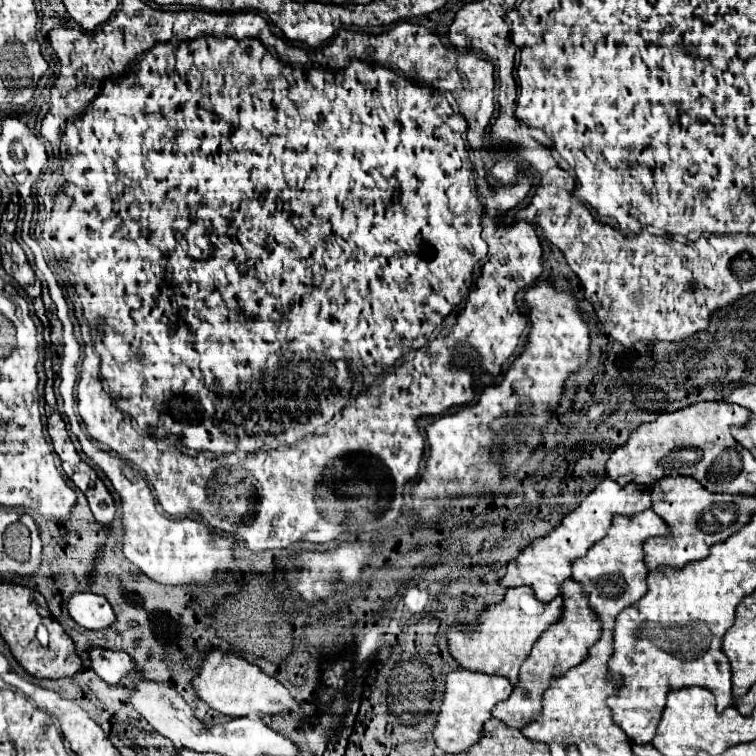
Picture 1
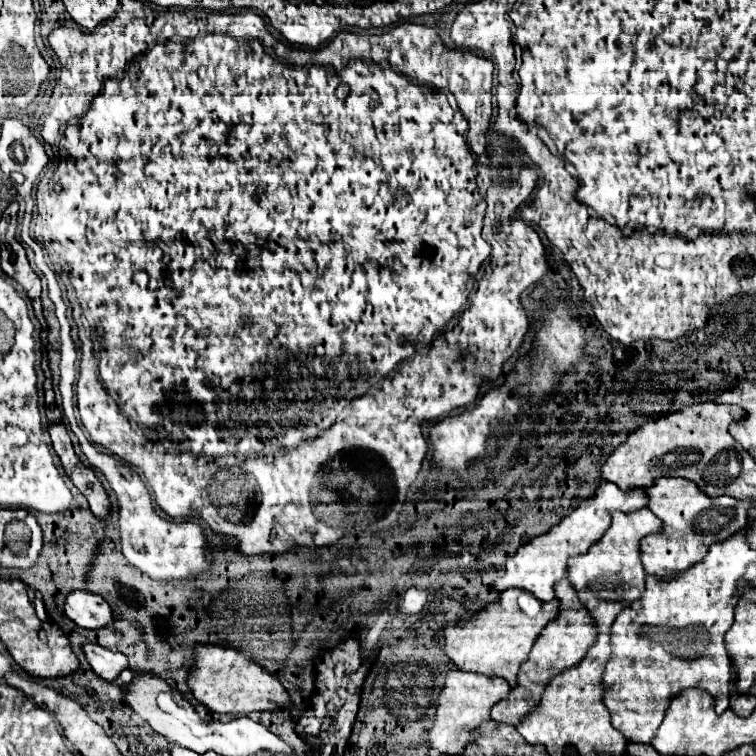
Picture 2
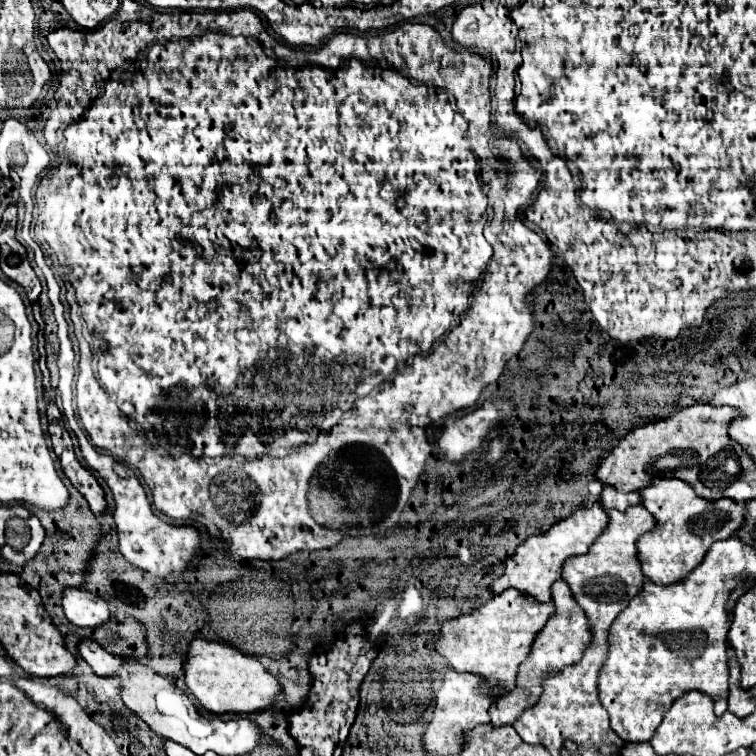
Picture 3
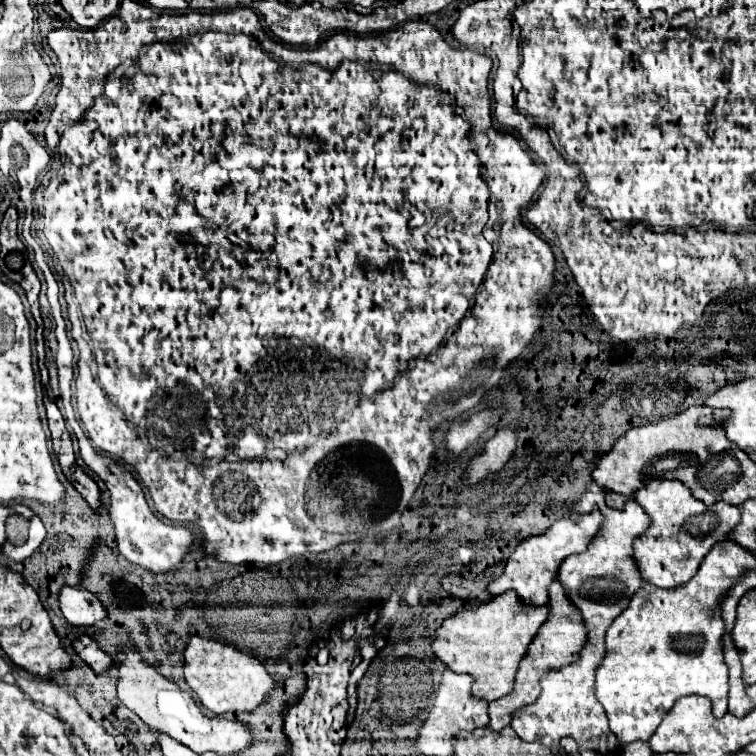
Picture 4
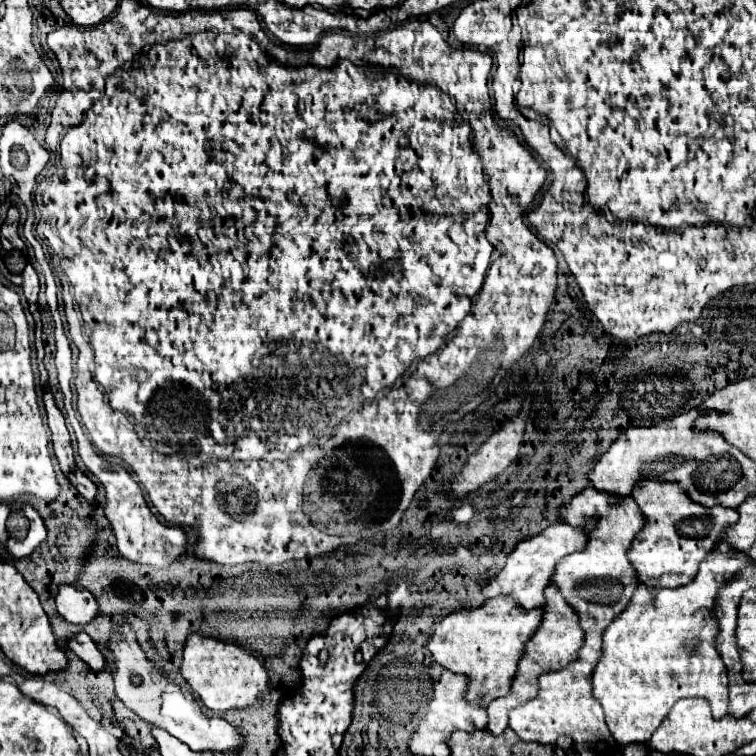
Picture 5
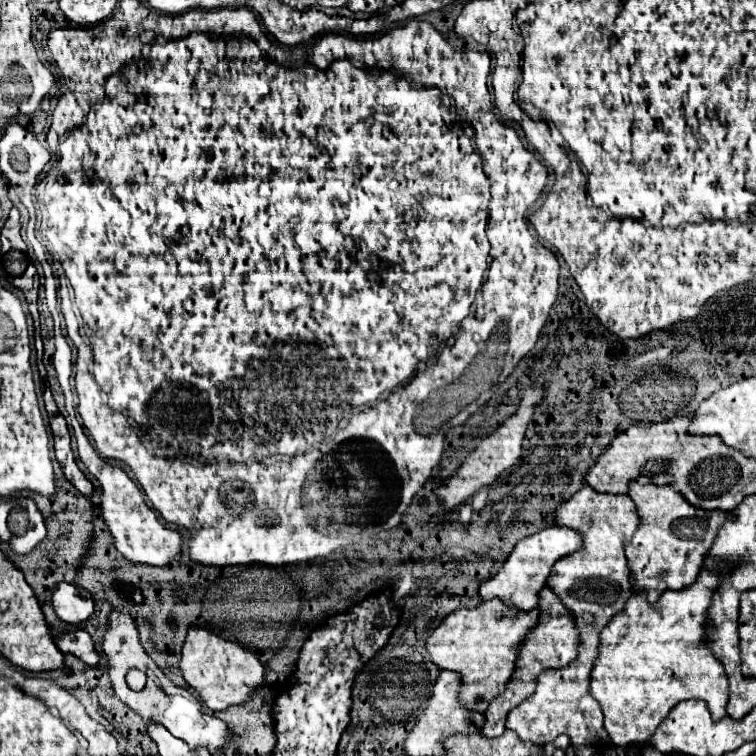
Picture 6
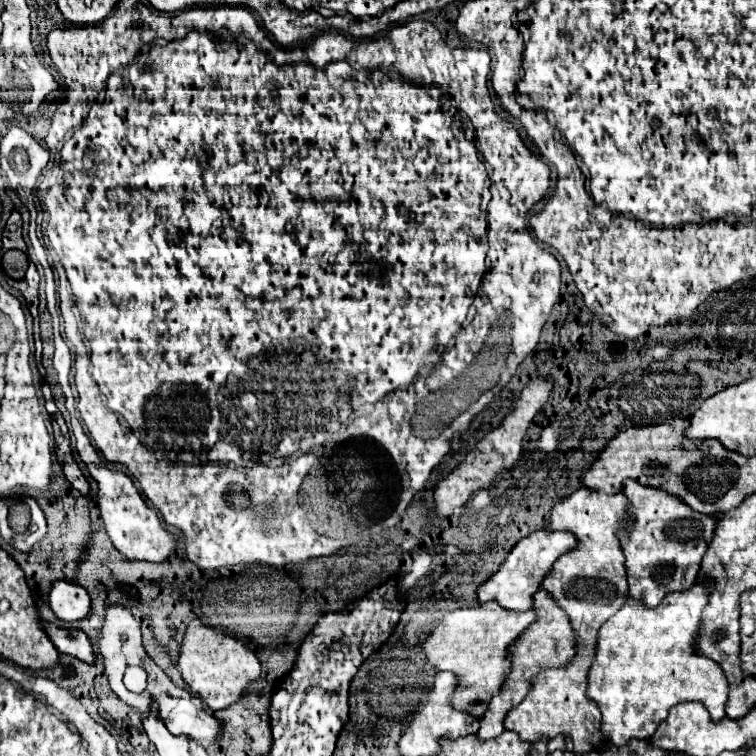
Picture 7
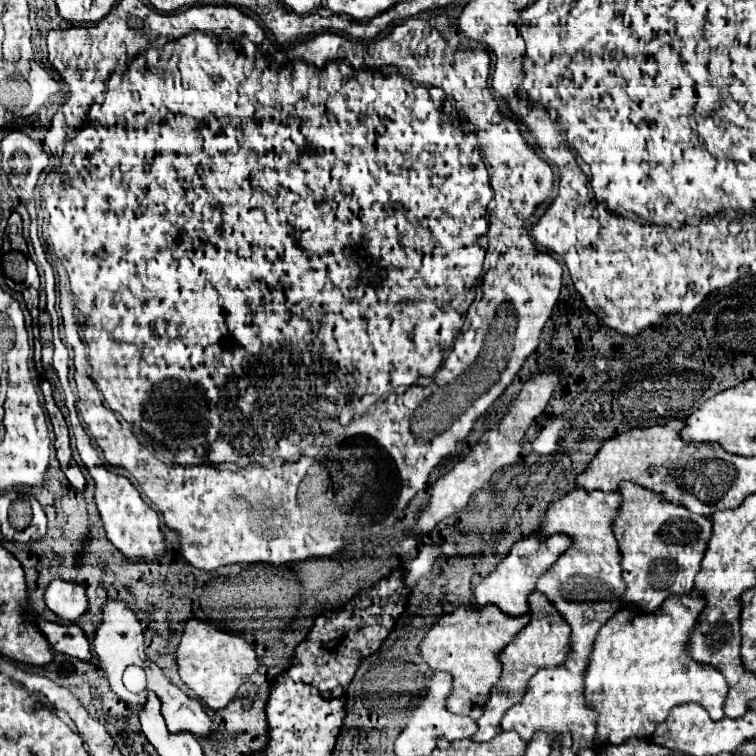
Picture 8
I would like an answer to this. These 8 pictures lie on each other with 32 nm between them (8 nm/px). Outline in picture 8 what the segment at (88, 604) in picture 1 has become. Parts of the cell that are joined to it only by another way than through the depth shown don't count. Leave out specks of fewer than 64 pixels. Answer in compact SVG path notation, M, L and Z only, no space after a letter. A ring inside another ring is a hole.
M54 578L46 586L44 602L56 616L68 622L78 620L88 608L88 598L84 588L76 582L64 582L60 578Z

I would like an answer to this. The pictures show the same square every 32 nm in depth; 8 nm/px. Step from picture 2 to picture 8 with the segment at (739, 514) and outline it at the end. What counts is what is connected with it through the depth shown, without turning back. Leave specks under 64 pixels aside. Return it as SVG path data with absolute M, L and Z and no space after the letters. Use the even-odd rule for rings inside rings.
M620 482L618 492L622 496L620 500L620 512L614 520L614 536L618 540L618 548L622 554L622 578L626 584L626 592L622 594L620 602L622 606L632 606L632 612L656 612L660 604L672 596L672 594L688 594L694 586L694 576L700 570L700 562L704 558L708 540L712 536L712 524L710 518L696 516L684 506L674 506L662 500L662 496L656 496L654 492L648 492L646 488L640 488L632 482Z

